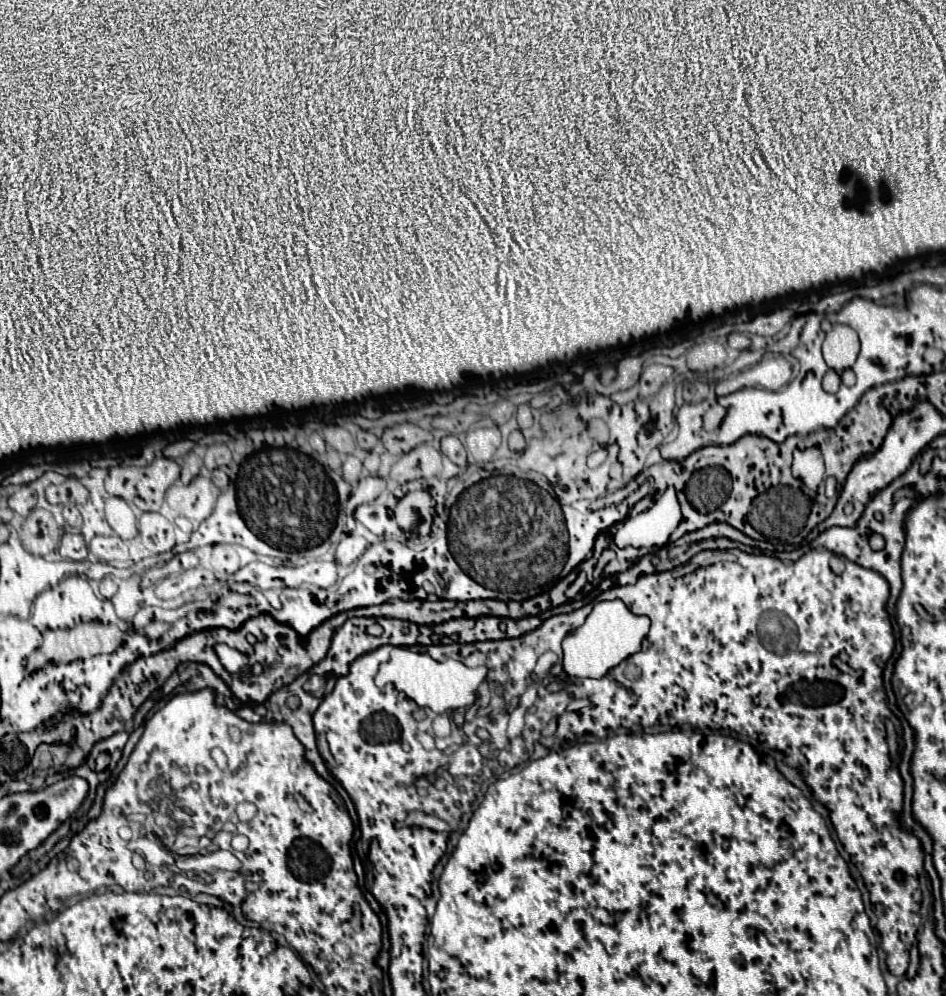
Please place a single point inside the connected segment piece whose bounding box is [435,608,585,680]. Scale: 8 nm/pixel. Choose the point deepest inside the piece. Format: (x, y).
(520, 654)

